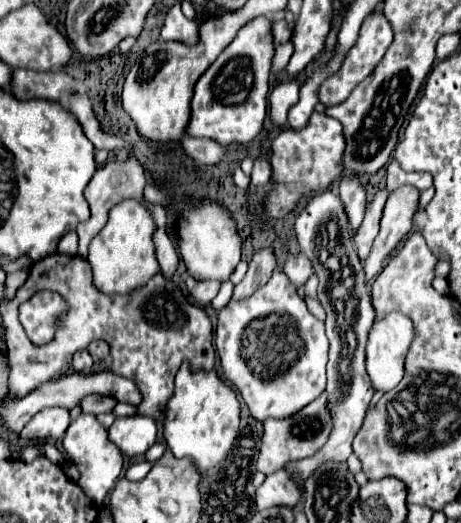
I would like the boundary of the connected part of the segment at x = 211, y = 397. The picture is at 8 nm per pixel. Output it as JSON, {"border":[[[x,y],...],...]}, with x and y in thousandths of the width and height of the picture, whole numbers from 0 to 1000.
{"border":[[[397,696],[380,719],[380,753],[362,772],[362,799],[354,807],[362,853],[384,876],[410,876],[432,902],[445,902],[497,868],[518,830],[518,792],[523,776],[505,742],[466,711],[414,711]]]}

